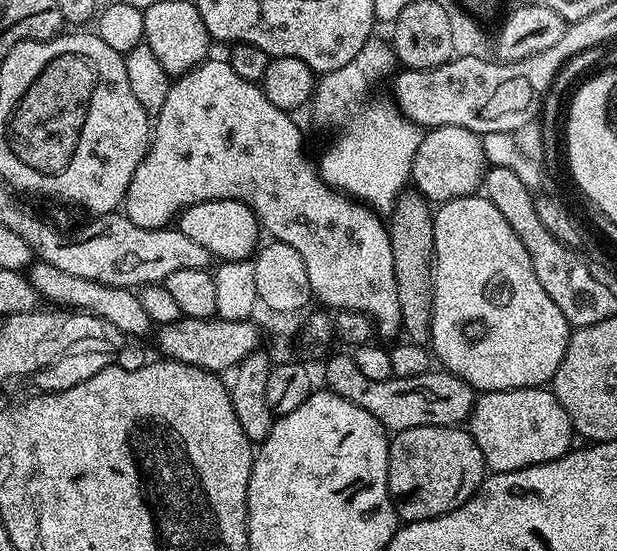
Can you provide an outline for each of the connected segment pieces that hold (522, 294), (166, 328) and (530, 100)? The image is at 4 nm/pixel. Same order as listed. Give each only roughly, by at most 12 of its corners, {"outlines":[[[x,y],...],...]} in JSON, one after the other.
{"outlines":[[[482,194],[443,201],[430,348],[477,393],[547,385],[570,325]],[[251,319],[159,325],[167,359],[231,373],[261,347]],[[562,45],[514,62],[403,69],[393,101],[421,128],[483,136],[535,123]]]}

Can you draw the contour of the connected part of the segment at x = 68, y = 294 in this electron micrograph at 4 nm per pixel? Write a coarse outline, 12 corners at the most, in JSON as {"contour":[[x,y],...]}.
{"contour":[[36,262],[37,297],[114,322],[125,337],[153,331],[139,295]]}

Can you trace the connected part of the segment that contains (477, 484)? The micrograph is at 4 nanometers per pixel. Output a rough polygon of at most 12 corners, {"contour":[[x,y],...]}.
{"contour":[[460,426],[391,437],[388,492],[401,521],[454,511],[486,465]]}

